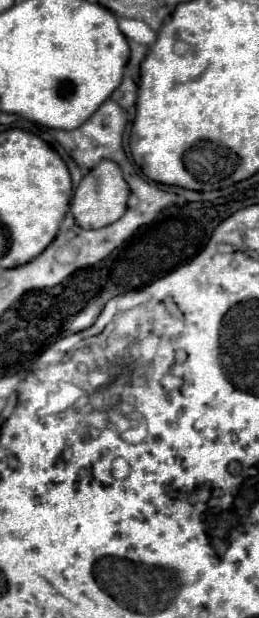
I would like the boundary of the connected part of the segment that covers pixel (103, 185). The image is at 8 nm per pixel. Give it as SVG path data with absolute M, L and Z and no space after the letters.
M101 161L97 167L93 167L79 183L71 207L73 207L73 217L83 229L101 229L109 223L115 223L127 209L127 197L129 197L129 187L123 179L123 173L117 163L113 161Z

